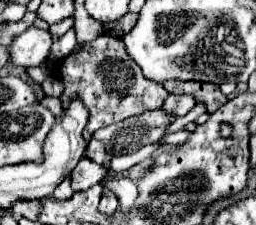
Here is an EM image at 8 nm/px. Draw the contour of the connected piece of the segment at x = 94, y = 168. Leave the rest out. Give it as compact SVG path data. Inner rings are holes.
M83 156L79 160L79 164L75 166L75 170L73 170L71 186L73 186L75 192L87 190L87 188L91 188L95 184L101 184L103 178L107 178L107 174L109 174L109 168L107 166L101 166L97 162L93 162L91 158Z

